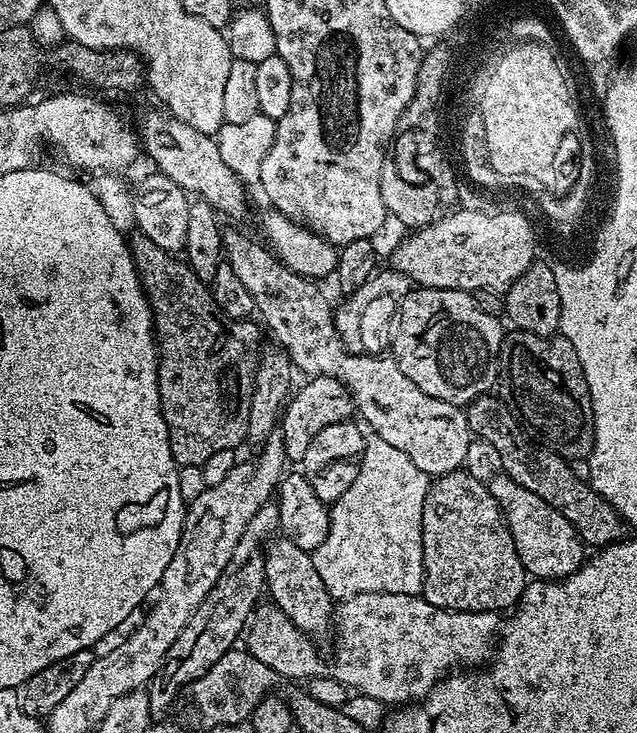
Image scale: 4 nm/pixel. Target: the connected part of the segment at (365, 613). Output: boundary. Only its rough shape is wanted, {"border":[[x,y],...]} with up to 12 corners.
{"border":[[420,594],[335,609],[330,675],[385,706],[419,702],[480,666],[494,612]]}

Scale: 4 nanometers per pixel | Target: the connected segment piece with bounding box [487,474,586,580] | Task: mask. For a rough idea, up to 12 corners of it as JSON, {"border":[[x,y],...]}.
{"border":[[497,474],[487,485],[529,577],[567,580],[586,560],[575,526]]}

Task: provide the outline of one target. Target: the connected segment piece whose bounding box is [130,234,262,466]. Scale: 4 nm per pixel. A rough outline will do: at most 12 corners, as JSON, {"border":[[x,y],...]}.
{"border":[[139,234],[177,465],[245,443],[262,328]]}

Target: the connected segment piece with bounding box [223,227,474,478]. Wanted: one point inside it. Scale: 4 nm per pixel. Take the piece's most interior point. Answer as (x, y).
(435, 434)

